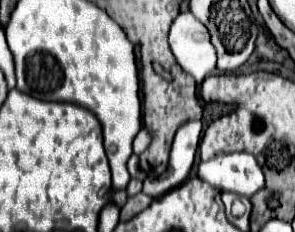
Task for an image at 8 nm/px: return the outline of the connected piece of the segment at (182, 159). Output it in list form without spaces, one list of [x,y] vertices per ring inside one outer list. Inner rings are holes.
[[[187,121],[177,129],[170,150],[167,171],[158,177],[148,176],[143,183],[143,193],[149,197],[161,197],[173,187],[181,185],[195,161],[197,145],[201,137],[201,121]]]

